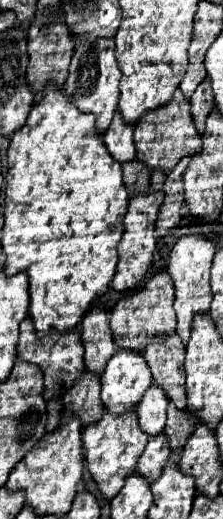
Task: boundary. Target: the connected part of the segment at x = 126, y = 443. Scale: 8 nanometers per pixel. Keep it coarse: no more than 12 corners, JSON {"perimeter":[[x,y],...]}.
{"perimeter":[[134,411],[82,431],[88,471],[112,501],[148,435]]}

